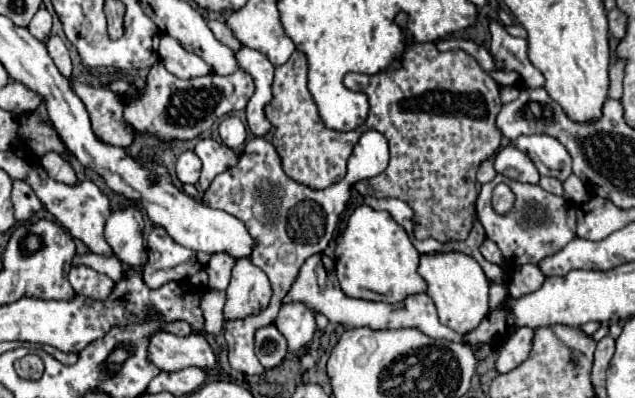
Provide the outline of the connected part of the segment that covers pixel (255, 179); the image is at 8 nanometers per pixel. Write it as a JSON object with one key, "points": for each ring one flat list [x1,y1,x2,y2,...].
{"points":[[367,130,359,142,355,144,355,150,348,159,347,176,325,188,325,190,311,190,305,184,299,184,291,180,281,166,279,154,275,152,275,146,267,142,265,138,253,138,245,144,245,150,239,158,239,162,221,172,209,186,209,190,203,194,203,202,211,208,219,208,239,220,243,220,245,228,251,232,251,238,255,240,255,248,251,252,251,262,259,266,273,284,273,298,267,310,243,318,233,320,225,324,225,340,229,350,229,364,237,372,245,374,261,374,263,366,259,364,255,356,255,332,257,328,263,328,265,324,273,324,275,316,279,312,283,296,289,292,291,284,299,276,299,268,305,264,305,260,313,254,323,252,329,242,335,236,337,224,341,214,347,208,347,202,351,198,353,184,365,178,373,178,381,174,389,164,389,144,381,132]]}

